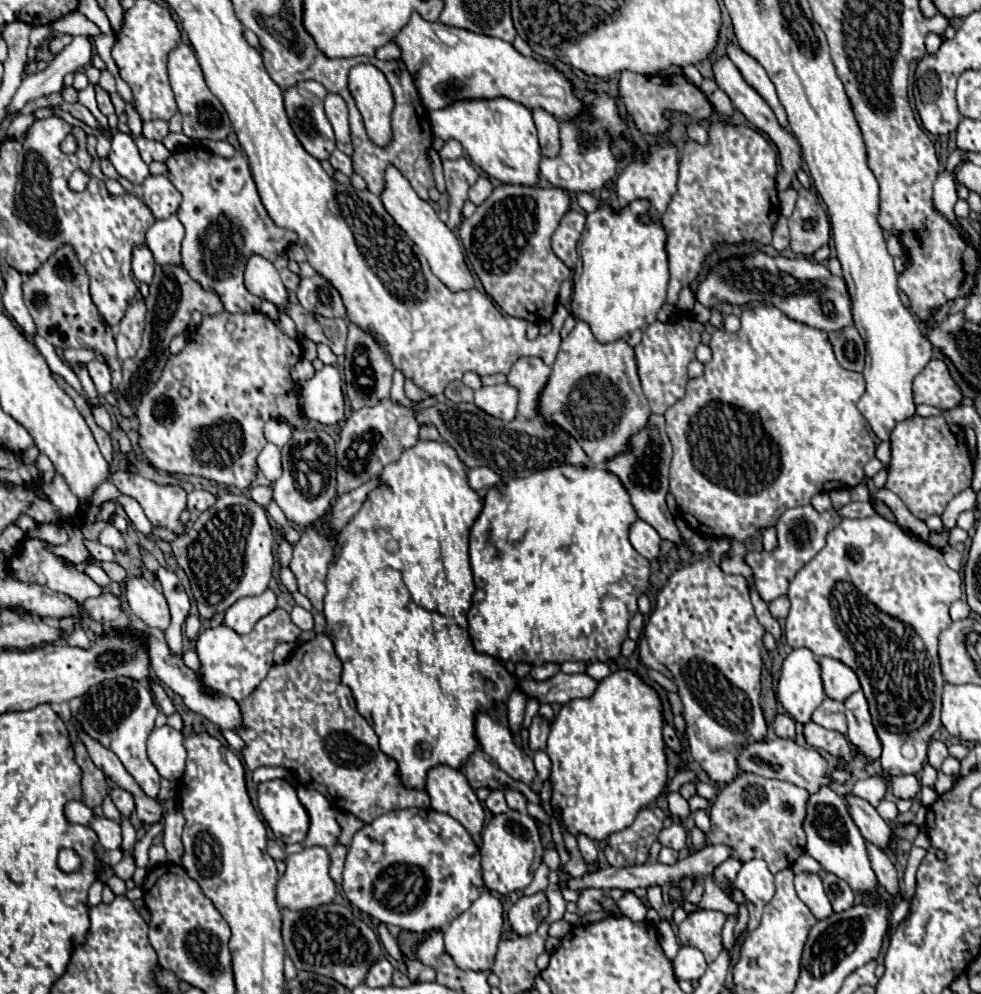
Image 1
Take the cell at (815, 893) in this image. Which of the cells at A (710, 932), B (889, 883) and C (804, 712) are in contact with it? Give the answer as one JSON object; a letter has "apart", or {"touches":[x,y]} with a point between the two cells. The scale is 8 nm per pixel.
{"A":"apart","B":"apart","C":"apart"}

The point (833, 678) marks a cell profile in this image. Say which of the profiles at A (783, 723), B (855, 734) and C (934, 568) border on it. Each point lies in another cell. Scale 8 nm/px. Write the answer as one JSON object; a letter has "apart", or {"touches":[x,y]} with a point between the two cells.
{"A":"apart","B":{"touches":[852,693]},"C":{"touches":[844,665]}}

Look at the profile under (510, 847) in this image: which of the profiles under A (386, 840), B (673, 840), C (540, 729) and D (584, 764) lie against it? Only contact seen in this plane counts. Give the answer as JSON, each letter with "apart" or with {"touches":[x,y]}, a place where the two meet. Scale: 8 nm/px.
{"A":{"touches":[481,868]},"B":"apart","C":"apart","D":"apart"}

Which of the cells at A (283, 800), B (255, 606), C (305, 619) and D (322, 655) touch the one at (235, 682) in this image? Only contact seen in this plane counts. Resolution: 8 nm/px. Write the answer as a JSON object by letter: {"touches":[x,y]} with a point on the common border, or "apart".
{"A":"apart","B":{"touches":[252,628]},"C":{"touches":[294,623]},"D":{"touches":[257,685]}}

